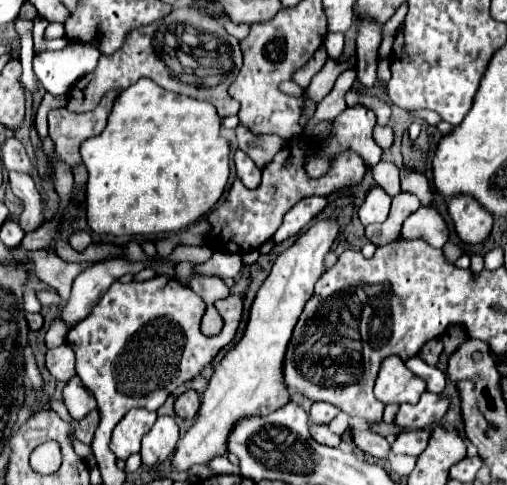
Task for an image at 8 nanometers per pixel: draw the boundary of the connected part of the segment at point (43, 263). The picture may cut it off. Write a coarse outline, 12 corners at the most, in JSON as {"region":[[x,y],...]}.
{"region":[[16,247],[16,261],[34,263],[36,275],[64,303],[88,263],[68,263],[50,251]]}

